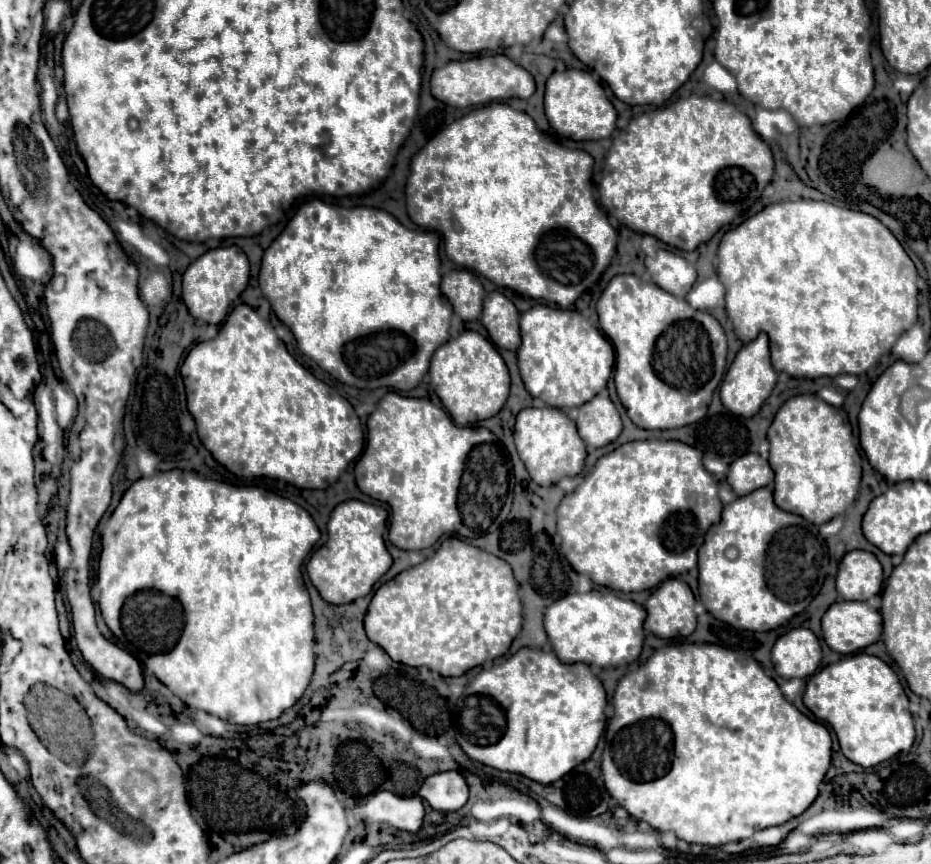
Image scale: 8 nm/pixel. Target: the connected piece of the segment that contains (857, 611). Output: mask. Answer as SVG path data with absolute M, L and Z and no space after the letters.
M835 601L823 615L823 639L841 653L851 655L875 643L881 635L881 613L865 601Z

